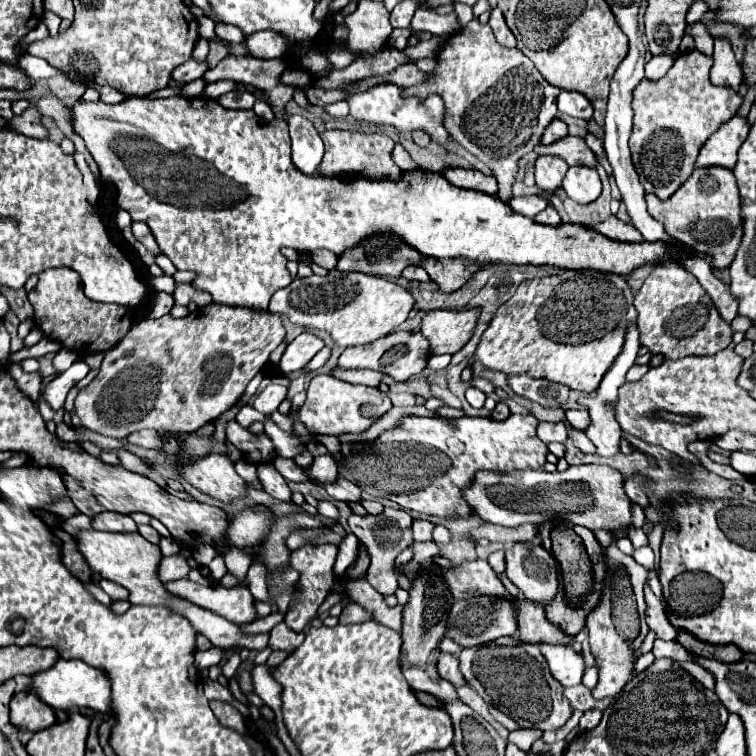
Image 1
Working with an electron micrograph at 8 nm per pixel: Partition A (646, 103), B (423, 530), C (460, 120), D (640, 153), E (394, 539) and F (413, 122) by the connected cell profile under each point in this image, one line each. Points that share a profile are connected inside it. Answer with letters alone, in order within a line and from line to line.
A D
B
C
E
F

